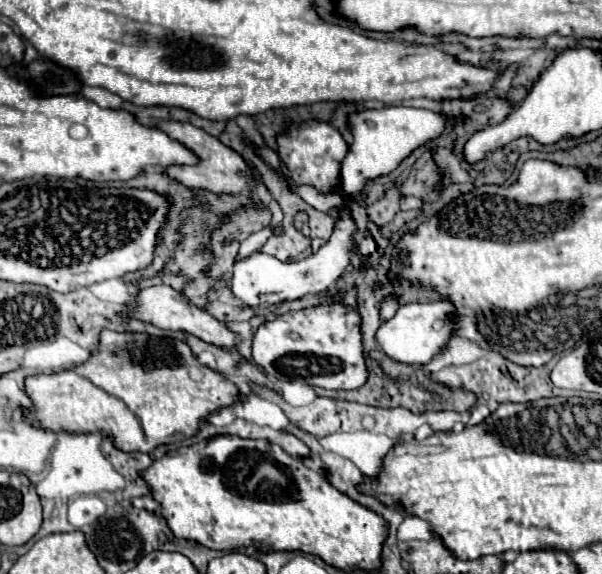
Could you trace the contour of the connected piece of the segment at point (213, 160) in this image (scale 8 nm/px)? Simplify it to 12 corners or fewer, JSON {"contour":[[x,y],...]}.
{"contour":[[175,120],[157,128],[197,156],[167,166],[189,188],[215,194],[251,190],[245,160],[201,128]]}

